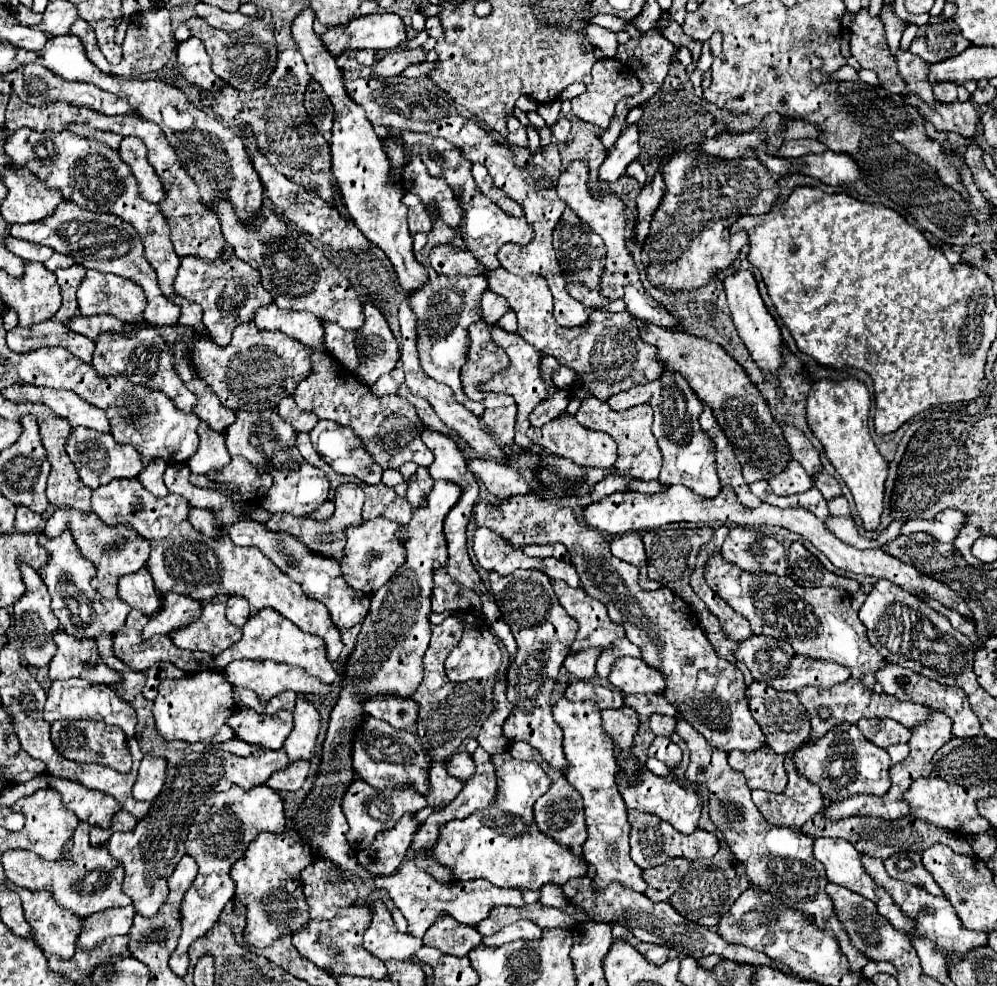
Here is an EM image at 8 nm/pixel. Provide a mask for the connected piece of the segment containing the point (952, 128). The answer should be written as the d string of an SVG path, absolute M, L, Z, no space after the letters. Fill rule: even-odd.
M908 92L902 96L906 104L918 108L924 118L928 122L932 122L936 126L936 130L940 132L958 132L966 138L972 138L976 132L976 124L978 124L978 114L974 112L970 102L952 102L952 104L944 104L944 102L934 102L932 110L930 106L918 98L914 92Z

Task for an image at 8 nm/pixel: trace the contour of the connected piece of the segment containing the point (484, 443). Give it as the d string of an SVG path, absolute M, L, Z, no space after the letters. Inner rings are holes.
M402 302L398 316L400 316L400 328L402 328L402 344L400 344L400 354L402 354L402 356L400 356L400 366L402 366L402 370L406 372L406 384L408 384L410 392L412 392L414 396L420 396L420 398L428 400L428 402L432 404L432 408L436 410L438 418L440 418L446 426L450 426L450 430L458 432L460 438L462 438L472 450L476 450L476 452L482 454L482 456L502 458L502 456L504 456L504 450L492 440L492 436L490 436L488 432L484 432L484 428L480 426L478 418L476 418L470 410L466 410L460 402L456 402L456 398L454 398L454 394L452 394L452 390L450 390L448 386L442 386L442 384L434 382L434 380L432 380L430 376L426 376L424 370L420 368L418 352L416 352L416 318L414 318L412 310L406 306L406 302Z

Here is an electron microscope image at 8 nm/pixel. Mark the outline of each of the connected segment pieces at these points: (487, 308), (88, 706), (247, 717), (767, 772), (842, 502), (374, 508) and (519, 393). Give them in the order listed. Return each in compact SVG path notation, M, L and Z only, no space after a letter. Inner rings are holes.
M486 290L482 294L482 300L480 300L480 310L482 310L484 322L494 324L494 322L500 320L502 314L506 314L510 310L510 304L506 302L506 298L502 298L502 296Z
M74 680L74 682L54 682L48 690L46 706L44 706L44 718L48 722L56 720L94 720L116 724L124 730L126 738L134 736L136 726L136 712L128 702L124 702L112 688L108 686L90 686L90 682Z
M238 708L226 722L240 740L270 750L280 750L286 736L292 732L292 712L288 710L260 714L252 708Z
M768 746L756 750L754 754L746 754L746 752L728 754L730 766L744 774L750 790L762 788L768 792L782 792L788 784L784 758L786 758L784 754L776 754Z
M838 496L838 498L830 500L828 502L828 508L830 508L832 516L848 516L848 518L852 516L850 514L850 506L848 506L848 500L844 496Z
M362 484L362 490L366 492L366 502L362 508L364 520L374 520L376 516L384 516L388 520L398 522L400 526L410 522L412 506L406 502L406 498L398 496L394 488L388 488L384 484L376 486Z
M498 324L492 326L492 340L498 344L498 346L504 346L508 358L510 358L510 366L506 370L496 374L492 380L482 384L480 388L489 392L506 392L510 396L514 396L516 404L518 404L518 418L516 418L516 436L514 436L514 442L520 446L520 448L532 448L532 442L528 440L526 436L526 430L530 428L530 422L528 422L528 414L530 410L534 410L544 398L546 398L546 390L544 390L544 382L540 378L540 372L538 372L538 362L540 362L540 354L538 350L534 350L534 346L530 346L528 342L524 342L520 338L520 334L516 332L506 332L504 328L500 328Z

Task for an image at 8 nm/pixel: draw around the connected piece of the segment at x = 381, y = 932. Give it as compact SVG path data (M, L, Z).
M382 900L366 904L372 912L372 924L364 932L364 948L380 960L410 960L422 946L422 940L400 934L392 922L392 916Z

